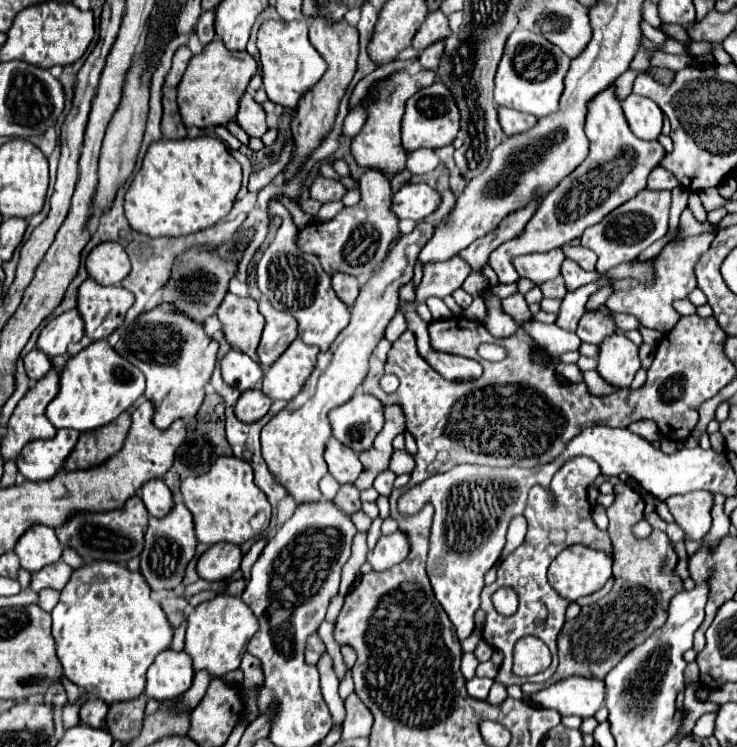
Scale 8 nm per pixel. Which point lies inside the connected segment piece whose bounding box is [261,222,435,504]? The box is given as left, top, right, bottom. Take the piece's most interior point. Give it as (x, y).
(293, 442)

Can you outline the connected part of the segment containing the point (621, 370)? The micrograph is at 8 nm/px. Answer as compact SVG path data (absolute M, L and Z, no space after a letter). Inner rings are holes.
M613 334L601 342L597 372L611 386L629 388L639 368L637 346L623 334Z

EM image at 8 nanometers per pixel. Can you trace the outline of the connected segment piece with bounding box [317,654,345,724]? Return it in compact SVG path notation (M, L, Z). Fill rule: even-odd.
M325 654L319 662L317 662L317 668L319 668L319 674L321 674L321 688L323 688L323 696L325 696L325 702L331 710L331 716L333 716L333 722L335 724L341 724L345 720L345 706L343 706L343 700L339 696L339 678L335 674L335 668L333 668L333 660L329 654Z

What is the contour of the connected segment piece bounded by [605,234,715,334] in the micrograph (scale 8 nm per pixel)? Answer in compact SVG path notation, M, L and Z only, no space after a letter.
M701 234L701 236L687 238L683 242L671 242L671 244L667 244L661 250L661 254L657 256L657 264L655 264L655 270L657 270L657 286L647 288L647 286L639 284L637 288L629 288L629 290L615 290L605 304L613 312L633 314L633 316L639 318L639 322L643 326L667 334L675 326L675 322L681 318L679 312L673 308L673 302L675 300L681 300L681 298L687 298L689 292L693 292L697 288L695 264L709 250L713 236L715 234Z

